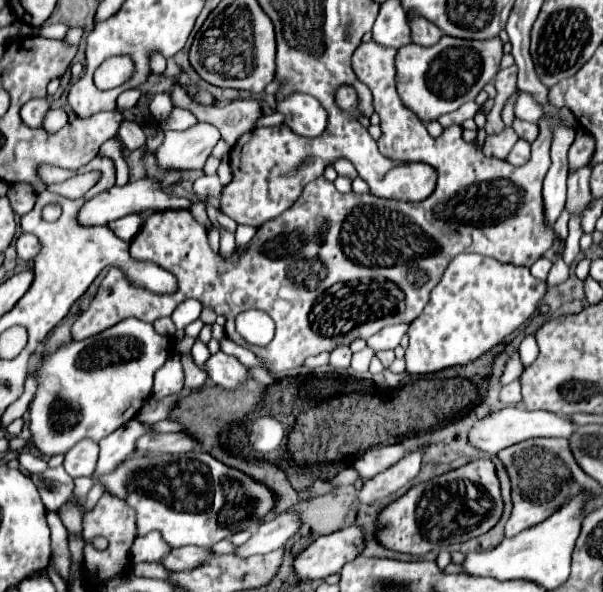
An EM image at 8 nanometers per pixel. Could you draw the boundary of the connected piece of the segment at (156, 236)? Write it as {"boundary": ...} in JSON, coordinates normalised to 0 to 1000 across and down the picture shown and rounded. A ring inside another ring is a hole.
{"boundary":[[[615,68],[615,71],[602,71],[602,74],[589,84],[589,91],[585,91],[585,118],[589,118],[592,132],[595,132],[602,142],[609,142],[612,152],[619,155],[619,179],[622,179],[622,189],[625,189],[629,199],[632,199],[632,223],[635,223],[635,226],[629,230],[629,236],[625,236],[629,257],[638,260],[638,267],[645,267],[645,270],[662,270],[662,274],[705,274],[705,277],[715,277],[715,280],[725,284],[725,291],[728,291],[725,318],[721,318],[721,324],[718,324],[708,338],[701,338],[701,341],[695,341],[695,345],[685,345],[685,341],[655,341],[655,338],[642,338],[642,334],[625,334],[625,331],[619,331],[619,328],[585,328],[585,324],[566,328],[566,324],[556,321],[552,307],[546,307],[546,304],[539,304],[539,301],[529,301],[529,304],[519,304],[516,311],[509,311],[509,314],[502,318],[496,338],[483,348],[483,358],[469,358],[469,365],[463,365],[463,372],[446,372],[443,378],[436,378],[436,385],[426,385],[426,395],[416,402],[416,409],[413,409],[410,416],[403,416],[403,419],[393,419],[393,422],[380,432],[380,439],[373,439],[373,436],[367,432],[367,426],[353,426],[353,422],[350,422],[340,382],[333,382],[333,378],[320,368],[320,361],[317,361],[313,355],[257,358],[254,365],[247,365],[247,368],[240,372],[234,392],[221,402],[221,409],[217,409],[217,432],[221,432],[224,439],[234,439],[234,443],[254,443],[254,446],[267,449],[270,456],[284,459],[284,463],[294,470],[294,490],[284,493],[284,497],[254,497],[254,493],[244,493],[240,486],[221,483],[221,480],[214,476],[214,470],[204,463],[201,453],[181,453],[181,459],[177,459],[177,466],[171,470],[171,476],[167,476],[167,483],[164,483],[158,503],[154,503],[151,514],[148,514],[148,520],[144,520],[144,524],[134,530],[134,537],[128,537],[128,544],[121,547],[121,554],[118,554],[118,571],[121,571],[121,574],[138,574],[138,571],[144,571],[144,568],[161,568],[161,564],[171,561],[174,554],[184,554],[184,551],[194,547],[197,541],[207,541],[207,537],[217,537],[217,534],[224,534],[224,537],[231,537],[231,541],[237,541],[237,544],[254,544],[254,541],[260,541],[260,537],[284,534],[284,527],[290,524],[290,517],[300,514],[303,507],[323,503],[323,507],[330,507],[340,520],[353,520],[357,530],[373,534],[373,537],[376,537],[376,568],[380,568],[386,578],[393,578],[393,581],[413,588],[416,595],[423,595],[430,605],[436,605],[436,608],[443,611],[446,630],[458,640],[463,640],[469,639],[469,635],[489,632],[489,622],[496,622],[496,618],[504,613],[506,605],[512,605],[512,601],[526,601],[526,598],[532,598],[532,595],[549,595],[549,591],[556,591],[559,584],[579,584],[579,581],[582,581],[585,574],[592,574],[592,571],[609,574],[612,568],[619,568],[622,561],[629,561],[632,554],[648,551],[648,547],[682,547],[682,544],[701,527],[705,514],[711,510],[711,493],[715,493],[715,490],[725,483],[725,476],[731,473],[731,466],[735,466],[741,446],[745,446],[758,429],[765,429],[765,426],[791,426],[791,429],[798,429],[798,432],[811,432],[811,436],[821,436],[821,439],[831,439],[831,443],[844,443],[844,446],[857,446],[857,449],[884,449],[884,443],[894,439],[894,436],[920,412],[920,405],[924,405],[924,395],[920,395],[917,382],[907,378],[904,358],[900,358],[900,301],[904,301],[904,294],[907,294],[907,287],[910,287],[910,280],[914,280],[914,270],[910,270],[910,233],[914,233],[914,220],[910,220],[907,203],[904,203],[904,199],[894,203],[894,220],[897,220],[897,223],[894,223],[894,236],[887,236],[887,240],[881,243],[881,270],[877,270],[871,280],[851,280],[851,277],[844,277],[844,274],[837,274],[837,270],[824,270],[824,267],[808,267],[808,264],[801,264],[801,257],[791,253],[788,243],[778,243],[778,240],[771,240],[771,236],[765,233],[768,216],[758,213],[758,209],[738,216],[735,226],[731,226],[728,233],[715,233],[711,223],[708,223],[708,216],[705,216],[705,209],[688,196],[688,189],[682,189],[682,186],[662,169],[662,159],[658,159],[658,152],[655,152],[655,111],[652,111],[655,88],[658,88],[655,81],[635,81],[635,78],[622,74],[619,68]],[[416,520],[443,527],[443,530],[453,537],[453,544],[456,544],[456,571],[453,571],[443,584],[420,584],[420,581],[413,581],[410,574],[403,574],[400,564],[390,557],[390,534],[400,530],[400,527],[406,527],[406,524],[416,524]]]}

